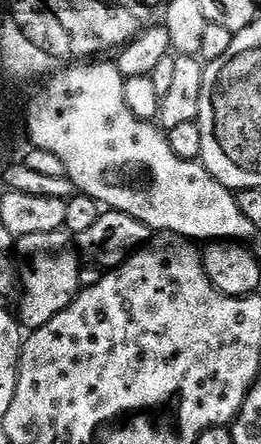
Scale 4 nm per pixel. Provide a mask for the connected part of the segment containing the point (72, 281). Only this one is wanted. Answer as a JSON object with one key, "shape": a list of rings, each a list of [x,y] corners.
{"shape":[[[66,230],[45,232],[44,234],[28,234],[17,237],[16,252],[26,259],[26,269],[20,272],[20,297],[22,301],[16,307],[21,323],[33,330],[44,326],[44,322],[52,322],[60,310],[71,304],[80,291],[78,284],[78,260],[75,241]]]}

